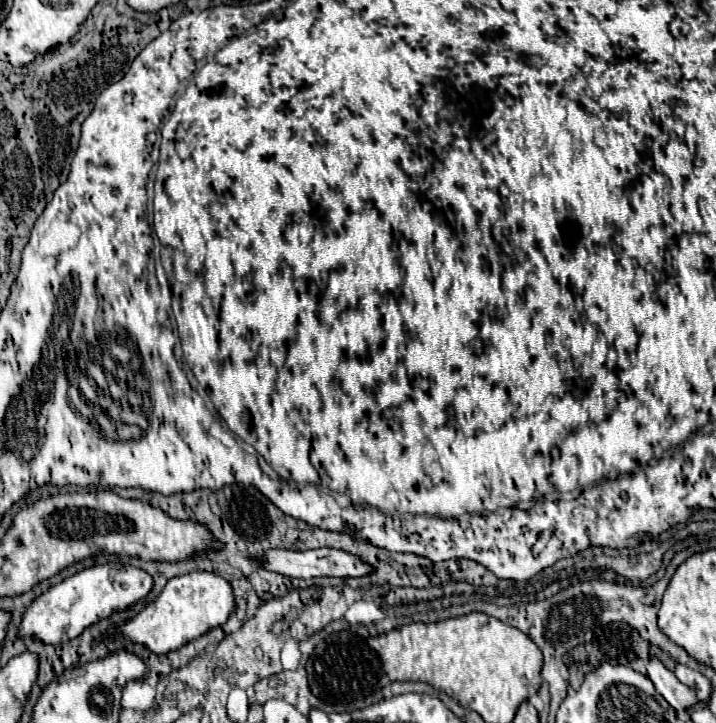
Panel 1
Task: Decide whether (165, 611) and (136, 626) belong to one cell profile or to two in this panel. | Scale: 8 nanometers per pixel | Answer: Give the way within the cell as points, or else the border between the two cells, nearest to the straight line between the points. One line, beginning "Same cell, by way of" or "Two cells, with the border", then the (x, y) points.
Same cell, by way of (142, 625)

